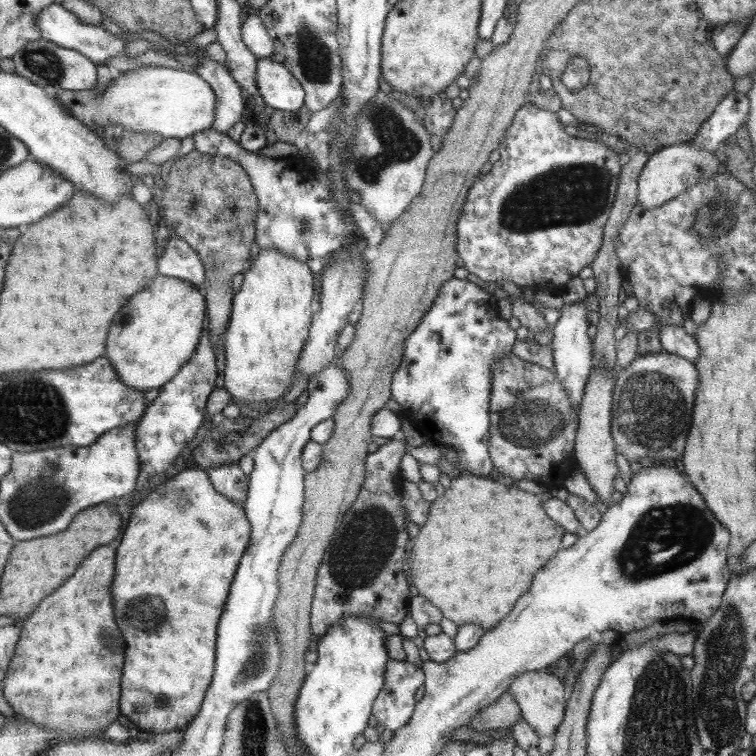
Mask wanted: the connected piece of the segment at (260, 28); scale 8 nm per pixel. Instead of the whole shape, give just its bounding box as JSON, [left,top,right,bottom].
[241,15,275,59]

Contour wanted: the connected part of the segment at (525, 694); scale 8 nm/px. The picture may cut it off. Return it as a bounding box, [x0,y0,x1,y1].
[507,670,565,737]

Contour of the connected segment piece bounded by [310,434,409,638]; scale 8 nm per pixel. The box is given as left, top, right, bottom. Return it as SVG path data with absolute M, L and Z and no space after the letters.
M399 434L365 458L365 480L351 506L344 512L340 527L332 534L324 558L316 570L310 624L315 638L349 616L379 618L399 625L407 606L407 582L401 562L407 544L405 514L399 496L399 460L405 454L405 440Z

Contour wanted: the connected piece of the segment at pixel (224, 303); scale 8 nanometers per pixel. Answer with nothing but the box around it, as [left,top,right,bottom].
[161,149,257,348]

